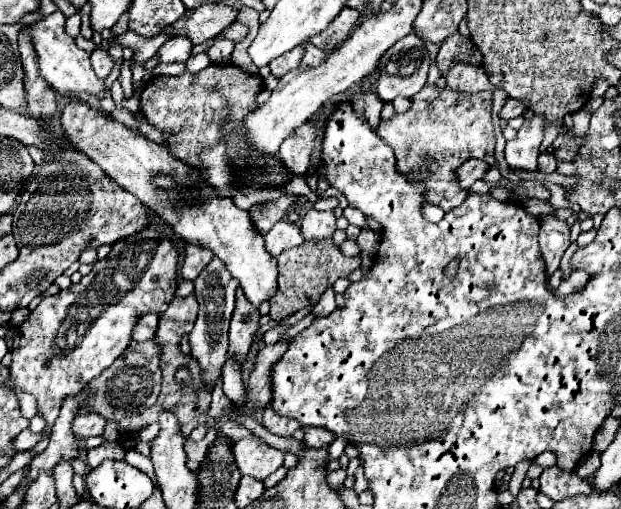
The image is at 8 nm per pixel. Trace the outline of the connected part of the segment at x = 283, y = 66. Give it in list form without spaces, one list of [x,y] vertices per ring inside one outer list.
[[[296,46],[294,50],[284,53],[269,63],[271,73],[274,74],[274,76],[278,76],[278,78],[284,76],[286,72],[294,70],[296,66],[300,66],[302,56],[304,56],[304,48],[302,48],[302,46]]]

